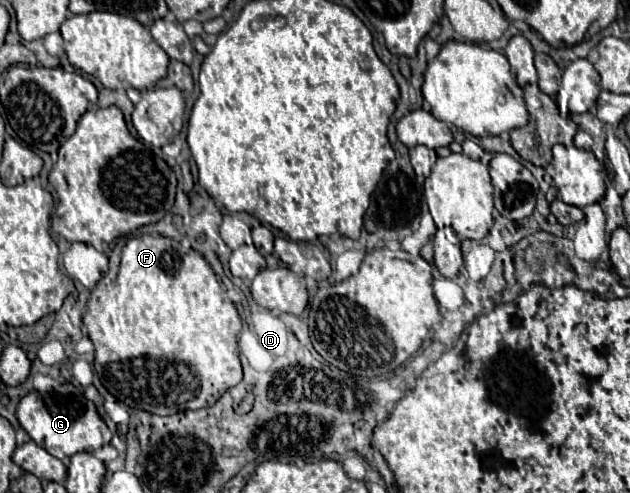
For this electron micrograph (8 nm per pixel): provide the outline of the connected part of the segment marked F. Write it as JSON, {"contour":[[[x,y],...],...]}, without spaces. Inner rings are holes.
{"contour":[[[138,235],[126,240],[126,247],[122,247],[122,261],[120,261],[118,269],[118,277],[111,279],[107,273],[97,283],[96,287],[91,291],[88,299],[88,313],[84,315],[84,327],[88,331],[88,337],[92,339],[94,347],[96,347],[96,359],[94,359],[94,367],[96,373],[102,381],[102,385],[122,403],[126,403],[128,407],[134,409],[142,409],[148,413],[156,413],[156,415],[174,415],[176,411],[186,411],[186,409],[202,409],[202,407],[212,407],[230,387],[238,385],[242,381],[242,367],[240,367],[240,359],[238,359],[238,333],[242,327],[238,309],[234,307],[234,303],[230,303],[226,299],[224,289],[220,287],[220,283],[216,281],[216,275],[212,271],[212,267],[206,263],[206,259],[194,251],[194,249],[184,249],[178,241],[168,239],[168,237],[152,237],[152,235]]]}

